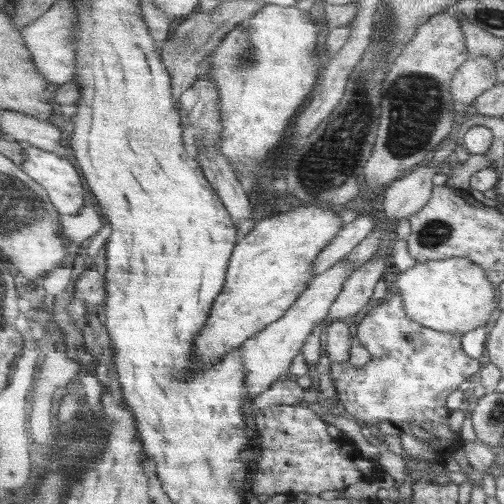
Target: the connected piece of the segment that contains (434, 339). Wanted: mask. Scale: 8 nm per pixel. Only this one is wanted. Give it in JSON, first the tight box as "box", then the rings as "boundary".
{"box":[331,296,480,483],"boundary":[[[387,296],[385,300],[372,305],[358,321],[358,342],[368,350],[371,359],[361,367],[346,362],[331,365],[332,384],[338,394],[340,404],[363,425],[378,422],[386,429],[410,434],[424,440],[434,456],[441,461],[426,461],[424,457],[408,458],[406,452],[394,452],[406,462],[405,473],[422,472],[419,480],[434,483],[434,476],[442,475],[444,466],[452,465],[450,454],[462,447],[463,441],[454,431],[450,436],[444,434],[446,420],[450,416],[446,408],[446,398],[456,390],[458,384],[475,377],[480,370],[480,362],[470,358],[462,346],[462,333],[458,331],[439,331],[422,326],[404,314],[404,304],[400,296]]]}

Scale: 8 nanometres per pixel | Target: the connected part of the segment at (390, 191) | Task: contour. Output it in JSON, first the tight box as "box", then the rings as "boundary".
{"box":[384,165,447,225],"boundary":[[[447,165],[430,167],[416,167],[411,173],[396,179],[392,182],[386,192],[384,192],[384,214],[390,220],[393,220],[394,225],[398,224],[400,219],[418,212],[428,202],[431,197],[432,190],[435,187],[432,183],[432,178],[435,174],[440,174],[447,171]]]}

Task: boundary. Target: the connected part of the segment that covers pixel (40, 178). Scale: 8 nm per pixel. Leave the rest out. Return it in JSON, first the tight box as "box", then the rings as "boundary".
{"box":[24,145,86,214],"boundary":[[[33,145],[27,146],[27,153],[24,171],[48,189],[60,213],[78,214],[86,206],[86,186],[76,165],[64,156]]]}

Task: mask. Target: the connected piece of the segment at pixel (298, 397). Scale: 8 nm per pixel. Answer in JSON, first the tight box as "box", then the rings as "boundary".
{"box":[252,381,306,410],"boundary":[[[276,381],[271,388],[252,398],[255,410],[274,405],[296,405],[303,400],[306,384],[303,381]]]}

